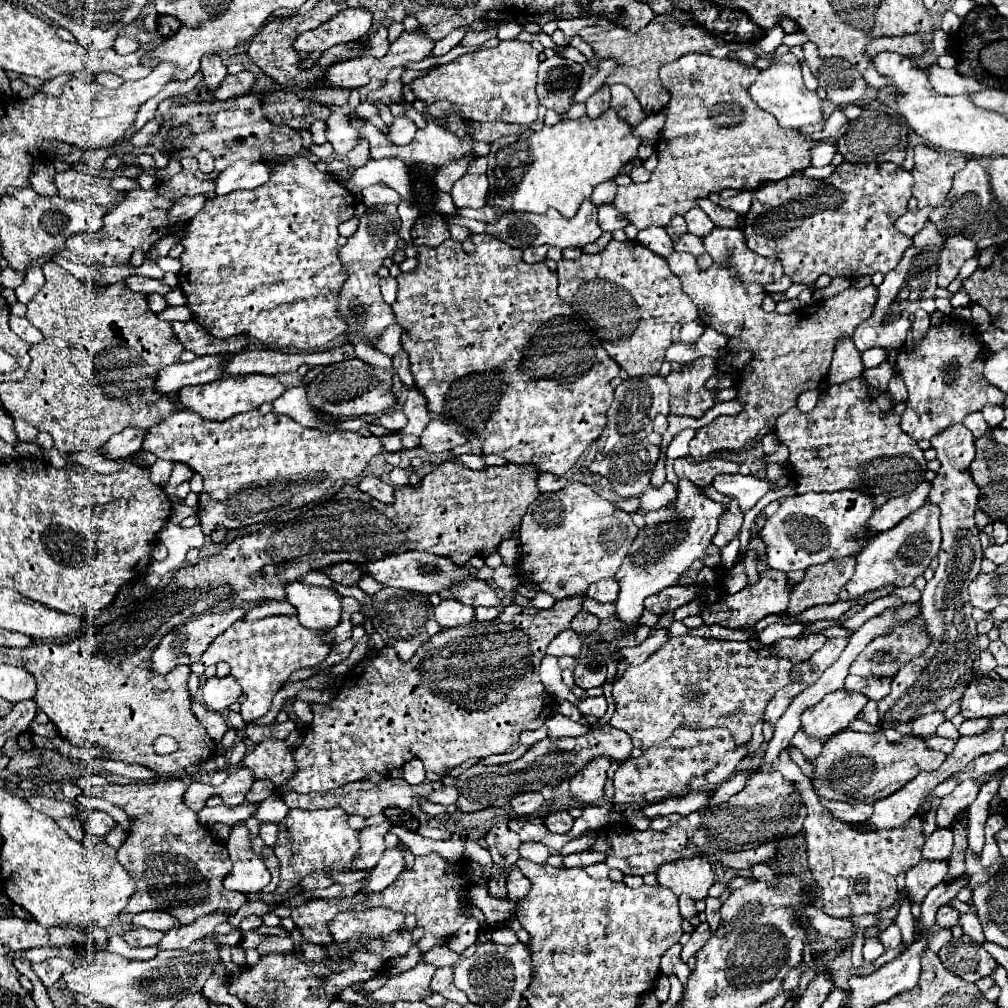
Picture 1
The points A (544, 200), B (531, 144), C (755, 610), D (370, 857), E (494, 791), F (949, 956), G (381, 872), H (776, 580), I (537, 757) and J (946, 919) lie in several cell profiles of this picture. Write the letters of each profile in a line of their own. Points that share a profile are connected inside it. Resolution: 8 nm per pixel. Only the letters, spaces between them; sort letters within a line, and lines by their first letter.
A B
C H
D
E I
F
G
J

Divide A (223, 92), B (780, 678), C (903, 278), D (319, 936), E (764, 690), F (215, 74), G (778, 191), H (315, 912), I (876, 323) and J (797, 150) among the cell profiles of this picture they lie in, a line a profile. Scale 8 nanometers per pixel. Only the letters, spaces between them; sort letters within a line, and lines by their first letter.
A
B E
C I
D H
F
G
J

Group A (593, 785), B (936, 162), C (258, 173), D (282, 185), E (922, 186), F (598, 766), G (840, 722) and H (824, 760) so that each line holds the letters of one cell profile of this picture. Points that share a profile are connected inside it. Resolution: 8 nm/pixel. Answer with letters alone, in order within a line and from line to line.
A F
B E
C
D
G
H

